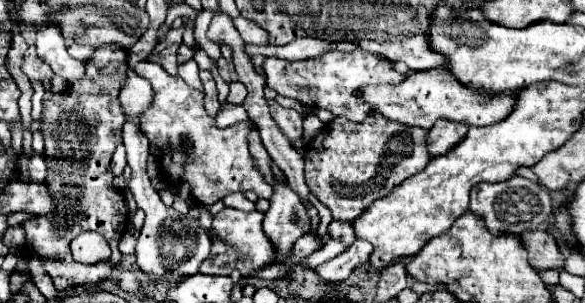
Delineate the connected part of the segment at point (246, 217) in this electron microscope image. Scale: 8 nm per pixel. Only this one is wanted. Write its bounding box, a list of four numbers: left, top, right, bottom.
[200,209,286,277]

